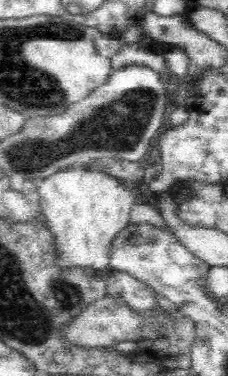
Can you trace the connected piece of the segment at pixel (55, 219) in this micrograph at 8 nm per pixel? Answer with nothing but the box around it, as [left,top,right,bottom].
[35,162,134,270]

